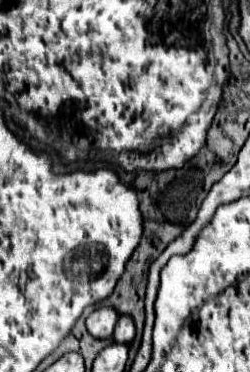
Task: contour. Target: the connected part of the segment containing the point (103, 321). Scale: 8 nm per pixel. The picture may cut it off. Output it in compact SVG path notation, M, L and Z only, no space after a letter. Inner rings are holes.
M99 307L87 317L87 329L97 339L109 339L113 335L113 327L119 319L119 313L113 307Z

